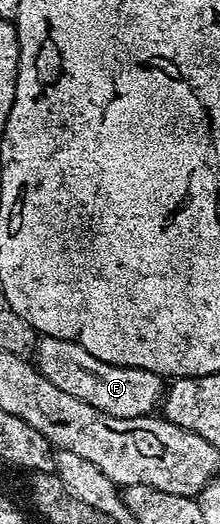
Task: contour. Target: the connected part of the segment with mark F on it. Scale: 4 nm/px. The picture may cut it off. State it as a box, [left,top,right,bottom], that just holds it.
[36,336,164,418]

